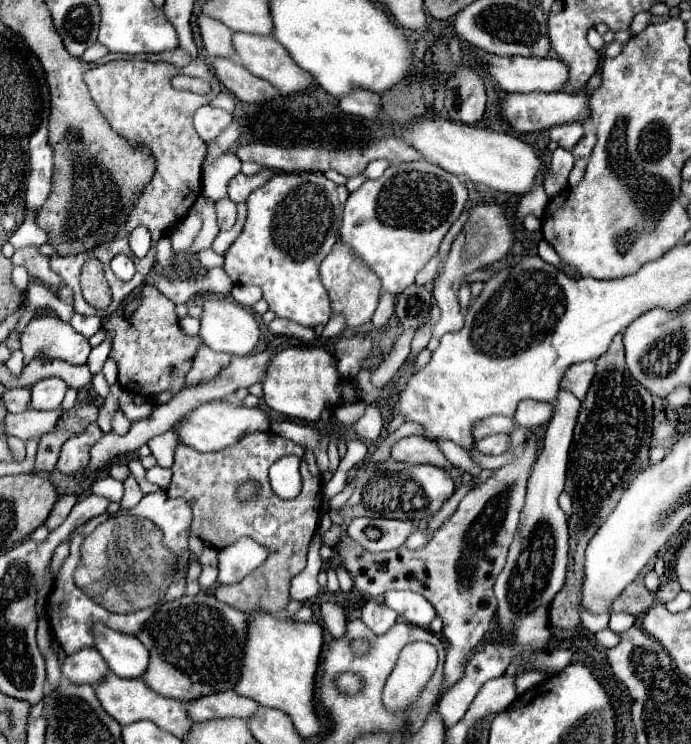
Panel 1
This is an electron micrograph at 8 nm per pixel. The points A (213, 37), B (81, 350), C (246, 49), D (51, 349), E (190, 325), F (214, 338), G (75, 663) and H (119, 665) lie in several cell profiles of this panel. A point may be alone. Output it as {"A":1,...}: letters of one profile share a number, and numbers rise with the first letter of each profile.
{"A":1,"B":2,"C":3,"D":2,"E":4,"F":5,"G":6,"H":7}

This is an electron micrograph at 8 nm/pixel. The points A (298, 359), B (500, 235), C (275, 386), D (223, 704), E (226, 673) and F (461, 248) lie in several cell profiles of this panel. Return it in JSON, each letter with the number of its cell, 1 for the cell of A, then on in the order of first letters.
{"A":1,"B":2,"C":1,"D":3,"E":4,"F":2}

